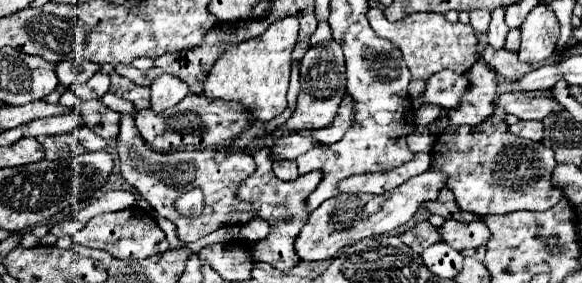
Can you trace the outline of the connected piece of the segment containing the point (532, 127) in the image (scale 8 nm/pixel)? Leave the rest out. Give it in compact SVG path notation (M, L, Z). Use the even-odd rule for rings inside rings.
M519 121L515 125L509 125L509 131L517 137L525 137L525 139L531 139L531 141L541 141L543 123L541 121Z

